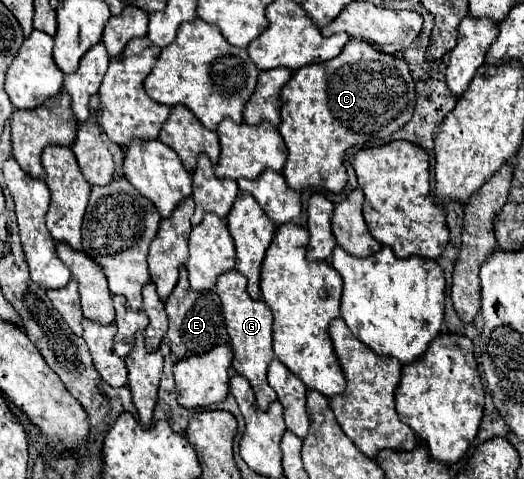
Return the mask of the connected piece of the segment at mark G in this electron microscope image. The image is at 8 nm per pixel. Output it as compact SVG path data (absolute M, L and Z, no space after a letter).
M228 270L218 276L216 292L222 300L222 310L224 310L224 320L226 320L226 330L230 336L230 346L234 352L232 358L232 368L248 378L248 382L254 388L256 402L264 410L276 400L276 392L268 386L266 382L266 368L270 360L274 358L272 350L272 312L264 300L252 300L246 292L246 278L238 274L238 270Z

